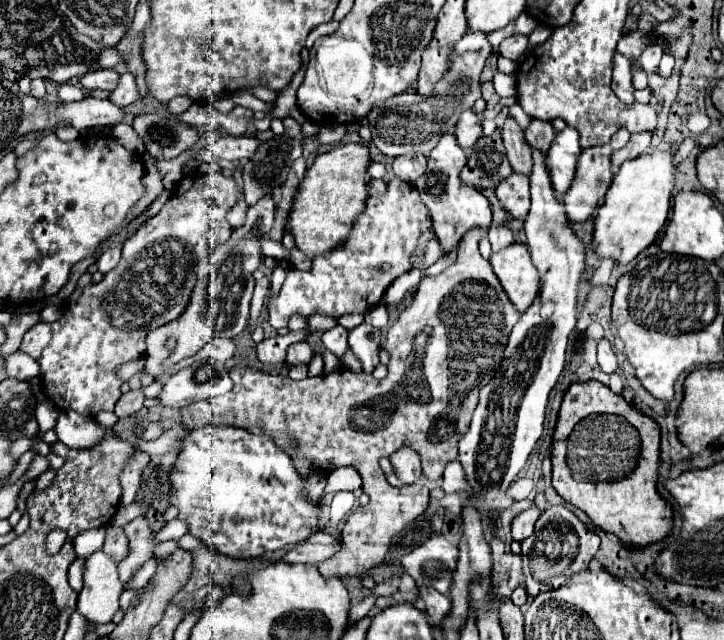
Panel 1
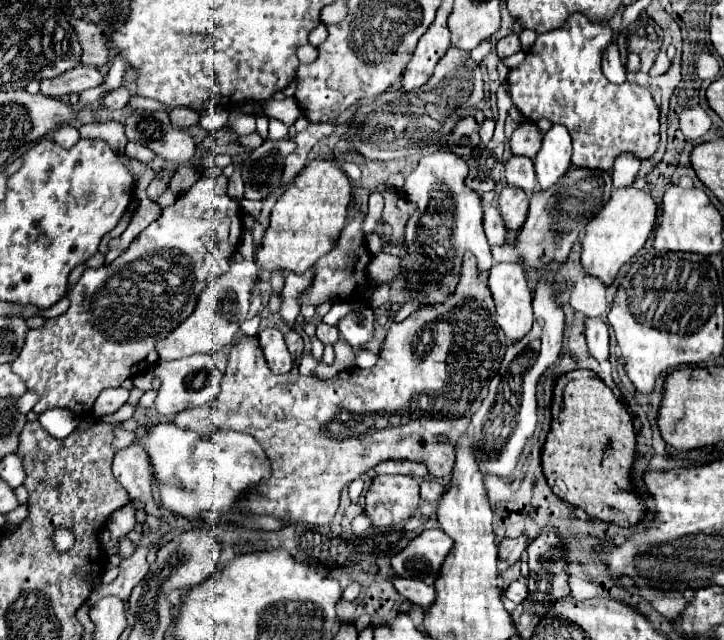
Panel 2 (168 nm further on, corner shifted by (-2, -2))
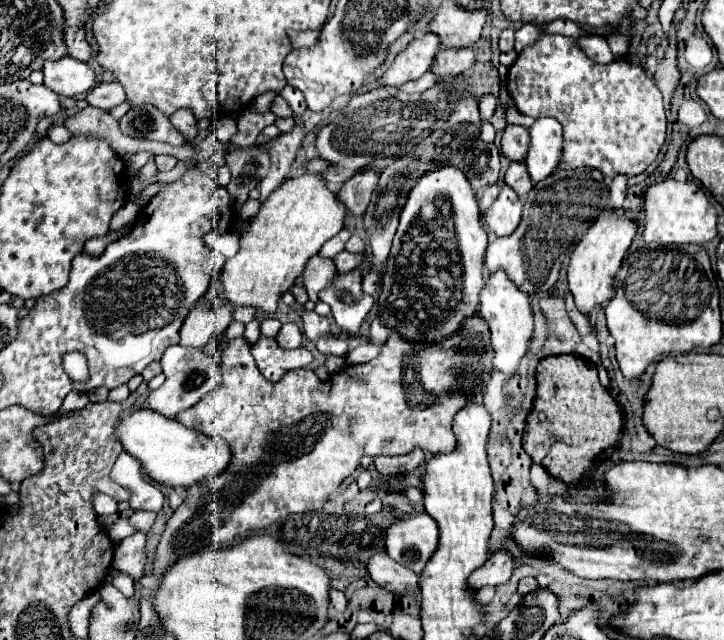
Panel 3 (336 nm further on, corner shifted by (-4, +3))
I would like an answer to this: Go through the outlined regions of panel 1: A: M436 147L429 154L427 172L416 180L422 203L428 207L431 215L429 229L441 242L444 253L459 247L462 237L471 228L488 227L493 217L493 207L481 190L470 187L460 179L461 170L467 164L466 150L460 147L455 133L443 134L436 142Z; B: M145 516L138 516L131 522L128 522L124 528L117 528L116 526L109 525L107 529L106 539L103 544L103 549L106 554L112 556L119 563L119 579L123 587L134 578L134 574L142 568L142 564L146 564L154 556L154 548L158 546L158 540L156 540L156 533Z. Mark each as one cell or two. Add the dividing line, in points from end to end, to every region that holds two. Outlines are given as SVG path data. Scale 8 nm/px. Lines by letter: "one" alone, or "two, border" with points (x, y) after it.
A: one
B: two, border (123, 528), (128, 545), (125, 555), (118, 562)

